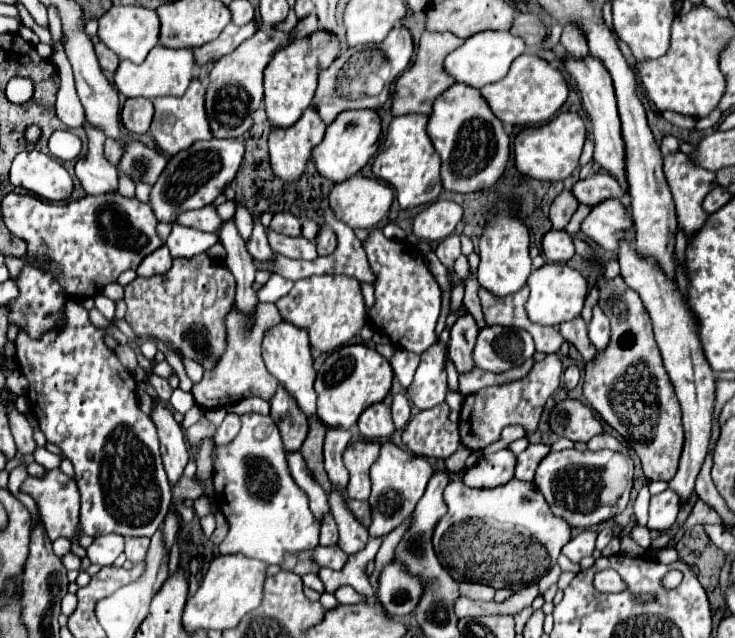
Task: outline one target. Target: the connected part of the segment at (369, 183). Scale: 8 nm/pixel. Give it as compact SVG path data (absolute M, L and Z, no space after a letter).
M360 173L336 183L330 191L334 217L352 229L372 229L388 213L394 193L386 183L366 179Z

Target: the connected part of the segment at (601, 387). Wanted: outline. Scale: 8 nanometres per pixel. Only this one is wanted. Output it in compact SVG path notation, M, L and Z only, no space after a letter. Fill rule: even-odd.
M598 279L600 307L610 319L610 343L606 351L598 351L586 365L584 395L600 417L616 429L642 461L642 471L652 481L670 481L678 471L684 445L684 429L680 419L680 403L662 365L660 349L654 341L650 315L640 295L630 289L624 279Z

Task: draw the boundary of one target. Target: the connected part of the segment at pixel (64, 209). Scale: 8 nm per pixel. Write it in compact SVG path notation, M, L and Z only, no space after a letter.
M118 191L114 195L86 195L78 201L66 203L66 205L56 205L56 203L46 203L38 197L32 195L18 195L18 193L8 193L2 201L2 215L4 223L14 233L16 237L26 239L28 243L28 255L30 259L44 259L52 257L52 271L60 279L64 291L72 299L84 299L84 297L94 297L96 293L102 291L104 285L114 283L118 275L126 269L136 269L140 261L156 251L158 247L164 245L164 241L156 233L156 217L152 209L146 203L140 203L138 199L130 199L120 195Z

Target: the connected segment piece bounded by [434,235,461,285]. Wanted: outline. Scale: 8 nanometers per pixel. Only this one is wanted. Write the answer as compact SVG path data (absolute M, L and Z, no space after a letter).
M450 235L450 237L446 237L446 239L442 239L440 243L438 243L438 247L436 247L436 257L450 269L450 273L452 273L452 285L456 285L458 281L460 281L460 277L454 273L454 269L452 269L452 263L454 263L454 259L461 255L461 242L460 237L458 235Z

